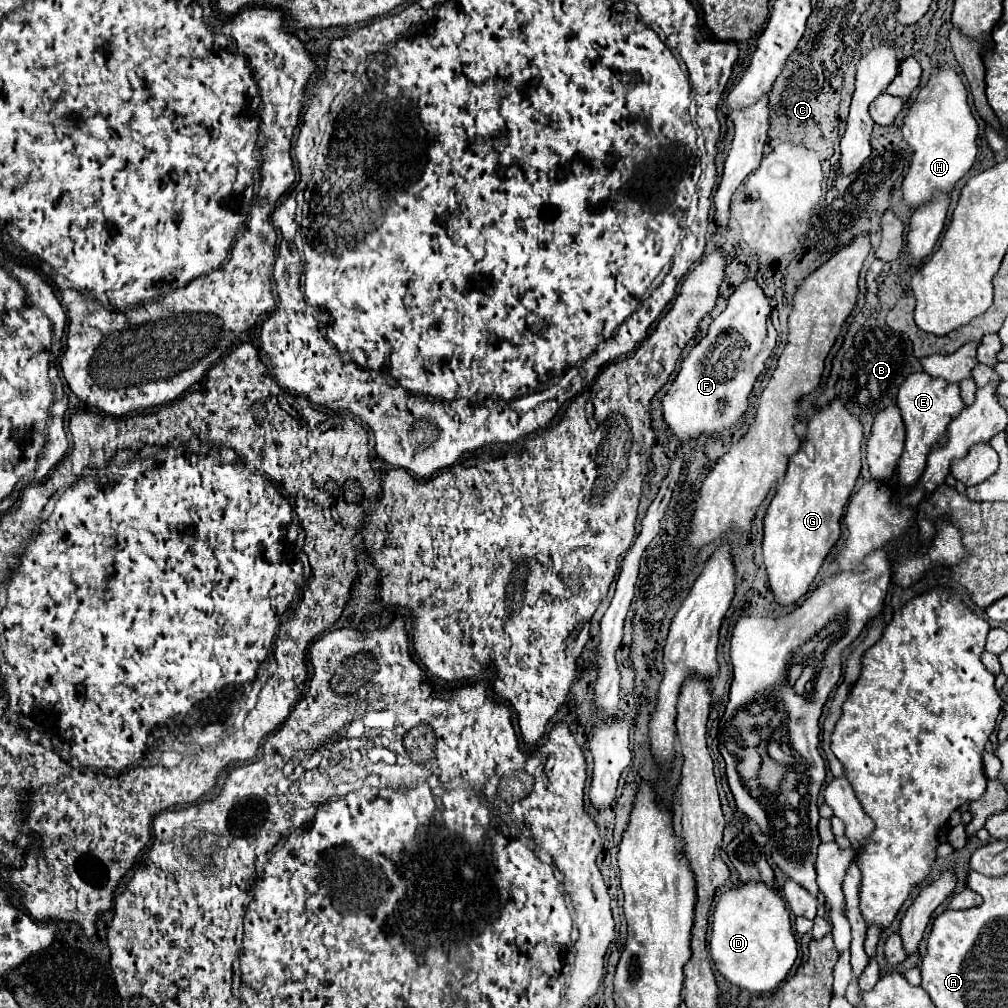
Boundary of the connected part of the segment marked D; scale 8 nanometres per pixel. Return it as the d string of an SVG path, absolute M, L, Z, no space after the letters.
M739 884L721 894L711 924L709 952L717 970L753 994L775 990L797 960L797 942L785 900L767 884Z

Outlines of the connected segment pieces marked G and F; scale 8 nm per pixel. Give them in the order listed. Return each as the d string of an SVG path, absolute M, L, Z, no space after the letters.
M835 400L815 412L799 452L789 458L785 480L763 520L763 562L775 602L783 608L799 604L827 554L841 538L841 518L861 472L861 440L863 428L859 420Z
M747 278L743 284L735 288L735 292L727 300L727 308L711 322L707 336L701 338L699 344L693 346L689 356L681 362L681 372L677 374L673 386L663 398L663 418L673 434L687 440L701 432L721 432L723 428L735 426L743 412L747 410L747 398L753 390L755 380L765 370L765 362L771 356L777 342L777 332L771 324L771 306L763 290L753 278Z

